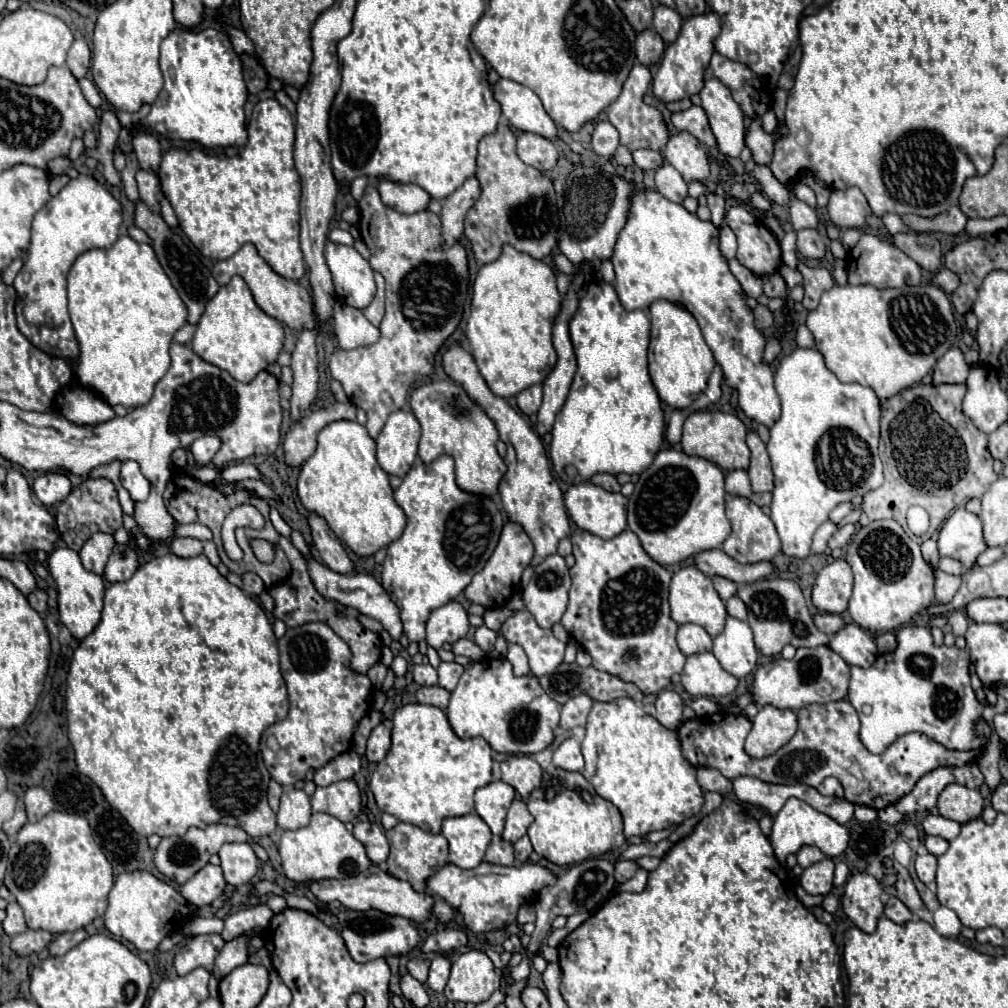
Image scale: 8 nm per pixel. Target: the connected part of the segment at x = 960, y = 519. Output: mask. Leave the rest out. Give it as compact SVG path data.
M955 508L939 532L941 558L955 558L965 568L973 568L977 556L987 550L983 540L983 520L965 508Z

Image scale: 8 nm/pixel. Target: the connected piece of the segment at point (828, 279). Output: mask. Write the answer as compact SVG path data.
M803 266L801 274L803 274L803 286L805 286L805 298L803 298L801 304L807 310L815 310L819 306L821 294L825 290L829 290L835 284L835 280L829 274L829 270L825 270L825 268L807 268L807 266Z

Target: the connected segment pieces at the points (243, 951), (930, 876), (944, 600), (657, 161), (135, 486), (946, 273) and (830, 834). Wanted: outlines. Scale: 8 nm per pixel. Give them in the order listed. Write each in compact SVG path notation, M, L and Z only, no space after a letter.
M239 936L239 938L227 942L223 946L223 950L219 952L219 956L215 960L215 966L213 966L213 976L217 980L221 980L223 976L227 976L237 966L243 966L247 960L249 960L249 954L247 954L247 938L245 936Z
M927 852L917 854L915 870L917 870L917 876L923 884L933 882L935 880L935 870L937 870L937 858L933 854L927 854Z
M935 570L935 600L939 604L949 604L959 590L961 576L951 576L941 570Z
M633 150L633 162L641 168L641 170L649 170L649 168L659 168L663 164L663 156L655 150Z
M135 460L121 464L121 484L131 492L131 498L135 502L145 500L149 496L149 482L143 478L139 464L135 464Z
M941 268L939 272L933 274L931 284L943 288L945 292L953 292L959 286L959 276L955 276L955 272L951 272L949 268Z
M789 798L773 822L773 830L771 830L769 840L771 840L771 846L773 846L777 860L783 864L789 854L797 854L803 846L817 846L829 858L841 856L848 846L849 832L845 826L837 824L829 816L813 810L807 802L797 800L797 798Z

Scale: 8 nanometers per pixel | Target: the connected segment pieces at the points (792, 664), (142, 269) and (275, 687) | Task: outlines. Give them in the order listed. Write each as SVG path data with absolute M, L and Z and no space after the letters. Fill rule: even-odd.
M829 646L819 648L799 648L793 660L775 658L757 668L753 680L753 698L757 704L771 704L775 708L799 710L807 704L825 704L847 698L849 684L849 664L835 654Z
M127 234L119 236L111 248L91 248L73 262L67 274L67 286L69 316L79 342L77 380L85 388L103 394L103 400L111 406L121 404L125 408L135 408L147 404L153 396L155 384L169 368L169 344L173 334L187 322L187 308L157 262L153 248L135 242Z
M175 554L157 556L157 560L141 564L131 580L107 586L101 622L85 640L81 640L79 648L73 654L67 676L65 696L67 734L75 750L77 768L101 788L107 802L113 808L117 808L121 816L129 822L129 826L145 838L151 834L157 834L161 838L183 836L191 826L203 828L215 822L239 826L251 838L263 838L273 834L277 830L277 816L267 804L267 784L271 776L261 760L259 740L267 726L287 716L287 710L289 700L285 680L279 672L277 638L273 634L265 610L259 608L259 604L253 598L249 598L243 590L229 584L227 578L223 578L205 556L195 558L179 558Z

